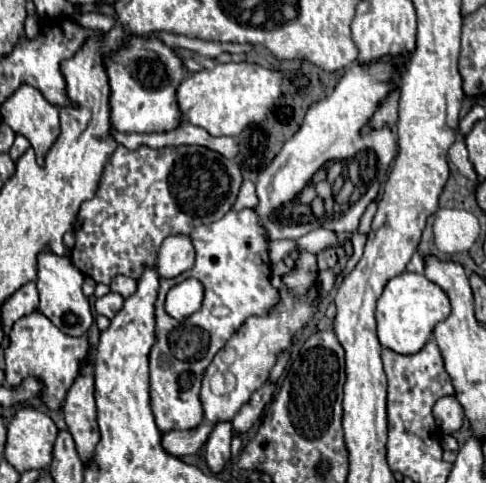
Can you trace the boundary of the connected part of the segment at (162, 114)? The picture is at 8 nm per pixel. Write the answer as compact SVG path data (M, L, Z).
M131 37L119 51L105 55L111 85L111 125L123 133L163 133L181 123L175 91L187 71L177 53L161 39Z

